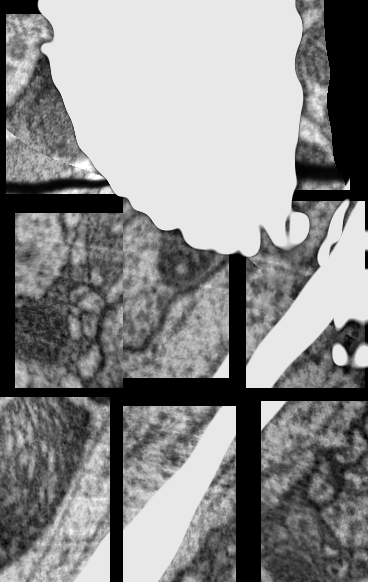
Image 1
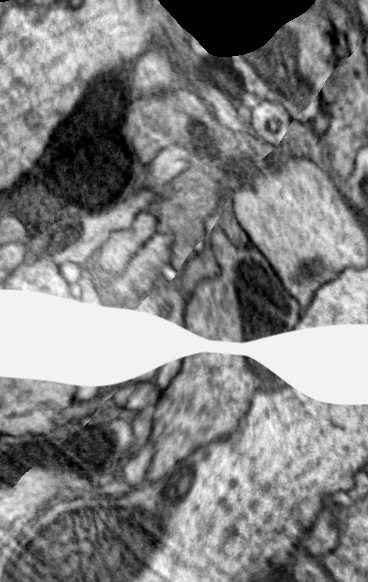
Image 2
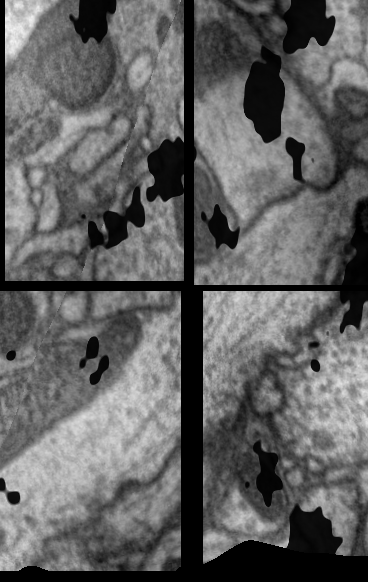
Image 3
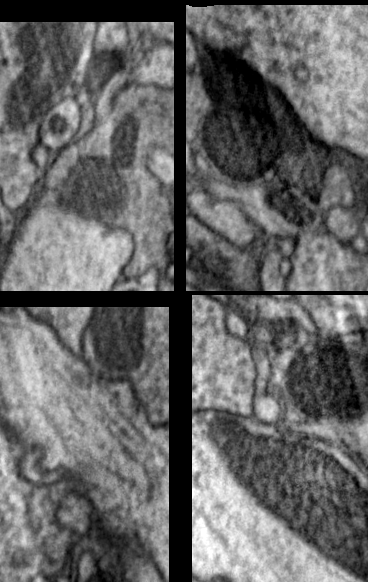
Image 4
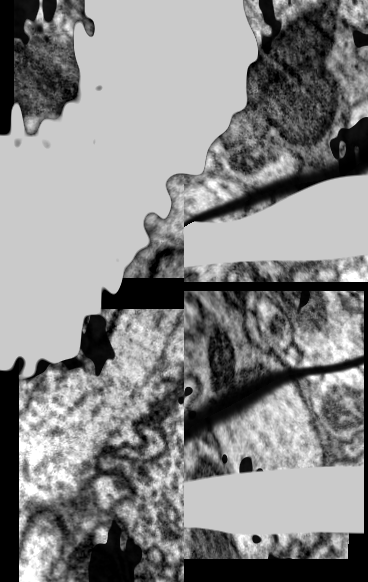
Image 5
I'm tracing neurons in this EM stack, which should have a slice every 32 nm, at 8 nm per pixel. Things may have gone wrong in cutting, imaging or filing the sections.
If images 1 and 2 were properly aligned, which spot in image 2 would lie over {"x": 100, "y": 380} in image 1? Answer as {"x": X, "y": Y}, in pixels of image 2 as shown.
{"x": 151, "y": 475}

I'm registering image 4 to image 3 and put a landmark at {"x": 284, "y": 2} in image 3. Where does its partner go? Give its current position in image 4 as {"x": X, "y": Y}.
{"x": 32, "y": 130}

